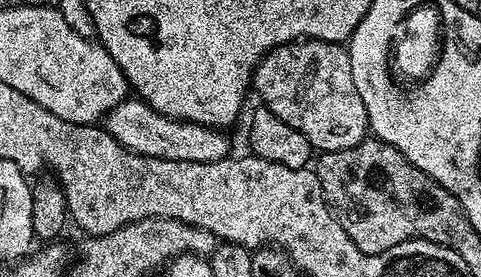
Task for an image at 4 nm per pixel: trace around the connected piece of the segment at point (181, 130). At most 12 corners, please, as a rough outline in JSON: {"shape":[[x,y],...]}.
{"shape":[[142,99],[108,112],[106,128],[140,157],[214,163],[227,132],[163,117]]}

